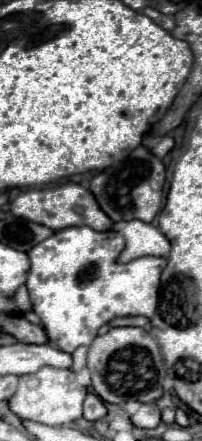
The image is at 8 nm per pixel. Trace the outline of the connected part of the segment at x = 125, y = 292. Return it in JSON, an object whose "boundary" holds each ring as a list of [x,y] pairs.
{"boundary":[[[66,227],[54,231],[52,237],[34,245],[28,251],[32,261],[28,273],[28,293],[36,315],[42,319],[48,339],[66,353],[72,353],[80,345],[90,345],[98,335],[100,327],[110,323],[114,317],[124,315],[144,315],[152,317],[158,305],[158,287],[160,287],[160,273],[166,267],[166,259],[162,257],[140,257],[130,263],[118,263],[118,255],[124,249],[124,237],[116,231],[94,231],[90,227]]]}

